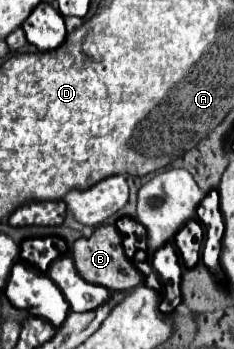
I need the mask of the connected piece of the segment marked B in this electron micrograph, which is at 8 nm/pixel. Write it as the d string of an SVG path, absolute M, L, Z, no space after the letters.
M101 225L93 231L91 237L77 239L73 245L73 261L75 261L79 275L85 281L103 285L111 291L125 291L125 289L133 289L143 283L143 275L133 267L133 263L129 263L125 251L123 251L121 235L115 225Z

